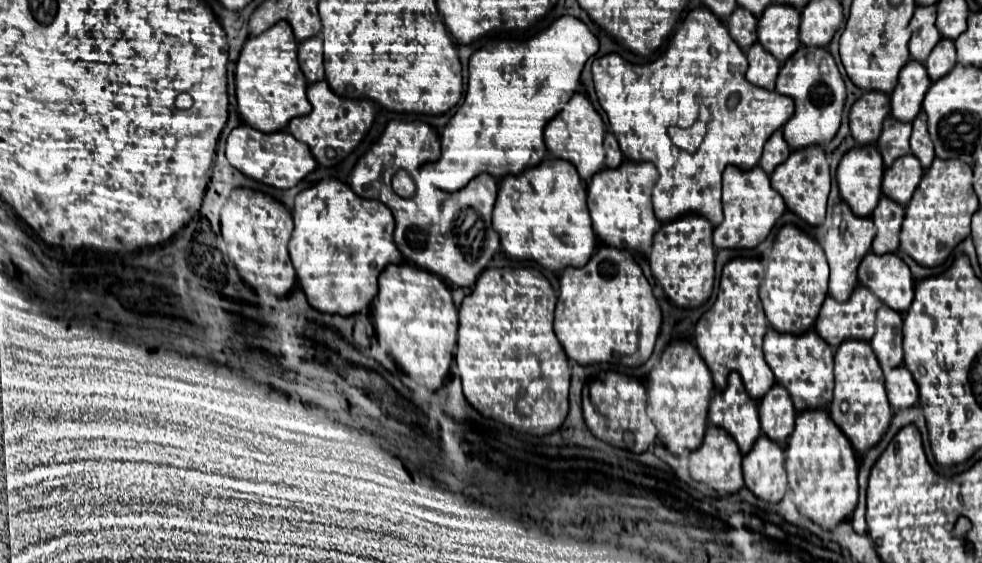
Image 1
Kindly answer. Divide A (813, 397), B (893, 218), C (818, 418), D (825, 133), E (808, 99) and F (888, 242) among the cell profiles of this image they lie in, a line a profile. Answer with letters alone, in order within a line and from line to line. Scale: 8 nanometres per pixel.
A
B F
C
D E

